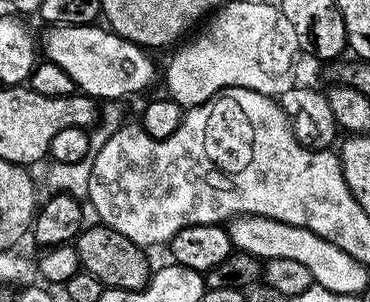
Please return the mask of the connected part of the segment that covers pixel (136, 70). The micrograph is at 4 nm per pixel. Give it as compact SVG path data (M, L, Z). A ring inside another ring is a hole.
M57 24L47 29L48 33L42 40L42 52L47 60L62 66L70 78L74 78L77 89L85 96L91 96L100 102L123 101L123 96L132 96L135 92L140 92L143 88L148 88L152 84L152 79L157 79L158 68L152 65L152 60L147 51L140 45L125 40L117 35L107 26L97 26L96 24L83 24L82 26L62 26Z

